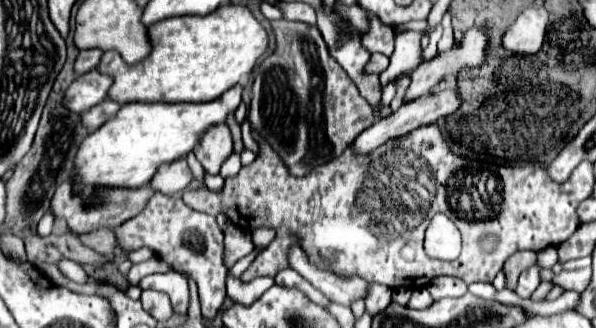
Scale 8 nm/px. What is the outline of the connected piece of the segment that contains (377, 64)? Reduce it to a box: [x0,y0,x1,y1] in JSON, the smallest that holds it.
[365,53,389,75]

